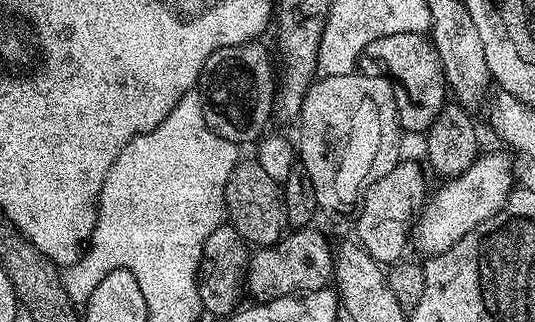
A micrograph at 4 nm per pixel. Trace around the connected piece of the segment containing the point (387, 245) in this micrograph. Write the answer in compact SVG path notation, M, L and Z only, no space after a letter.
M401 160L395 165L393 172L385 172L381 180L374 182L364 192L363 200L357 207L357 217L354 219L354 237L373 261L394 264L404 257L403 249L409 246L417 215L425 206L424 190L422 168L415 162Z

